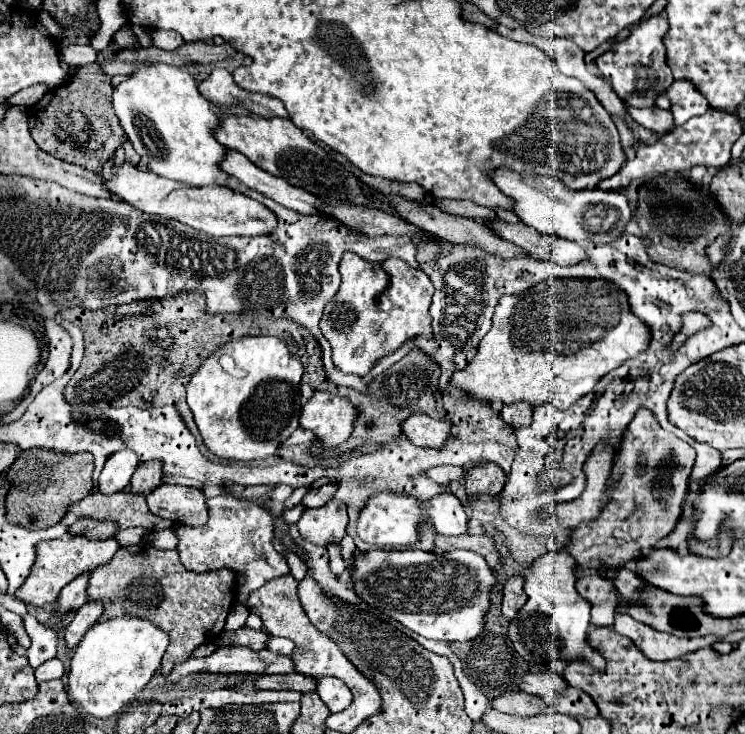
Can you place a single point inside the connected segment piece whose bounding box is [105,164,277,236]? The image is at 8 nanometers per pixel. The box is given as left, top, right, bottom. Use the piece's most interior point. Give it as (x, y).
(216, 210)

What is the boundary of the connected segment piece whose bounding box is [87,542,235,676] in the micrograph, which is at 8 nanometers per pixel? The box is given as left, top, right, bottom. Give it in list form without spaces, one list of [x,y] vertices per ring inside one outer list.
[[[139,542],[133,546],[123,546],[115,556],[109,566],[101,566],[101,570],[93,570],[89,576],[89,586],[87,586],[87,600],[89,602],[101,602],[103,604],[103,614],[99,622],[107,622],[111,618],[119,616],[137,616],[153,622],[157,628],[161,628],[169,636],[169,646],[165,650],[163,662],[161,662],[161,674],[167,676],[171,668],[179,662],[185,662],[193,650],[201,644],[211,644],[219,638],[231,602],[235,594],[235,582],[233,582],[233,572],[231,570],[213,570],[205,574],[191,572],[183,568],[179,562],[177,550],[157,550],[149,542]]]

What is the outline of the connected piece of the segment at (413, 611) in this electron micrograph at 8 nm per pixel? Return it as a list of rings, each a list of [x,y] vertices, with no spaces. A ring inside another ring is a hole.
[[[371,550],[353,558],[351,582],[355,594],[363,602],[409,630],[431,640],[465,642],[477,638],[483,628],[483,616],[489,606],[489,592],[495,584],[495,576],[483,558],[469,550]]]

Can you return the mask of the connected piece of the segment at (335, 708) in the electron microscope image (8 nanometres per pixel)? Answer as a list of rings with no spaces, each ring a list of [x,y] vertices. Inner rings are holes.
[[[319,676],[317,680],[317,694],[327,704],[331,712],[341,712],[351,704],[351,690],[335,676]]]

